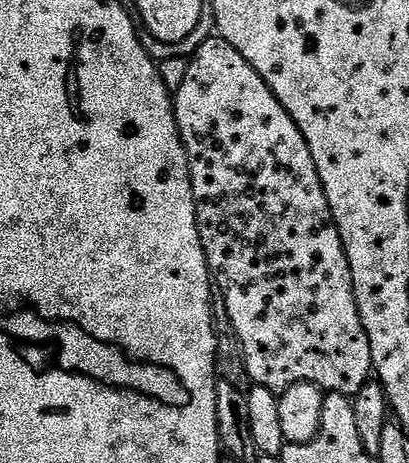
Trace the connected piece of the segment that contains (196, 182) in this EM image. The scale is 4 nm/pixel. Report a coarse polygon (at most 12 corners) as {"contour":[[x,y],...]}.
{"contour":[[226,39],[173,114],[250,380],[373,375],[315,157]]}

